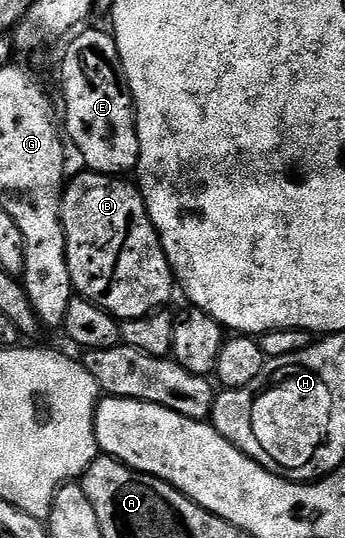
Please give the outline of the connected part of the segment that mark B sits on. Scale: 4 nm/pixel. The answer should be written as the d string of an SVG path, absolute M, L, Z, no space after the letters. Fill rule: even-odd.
M84 173L74 182L72 179L61 195L61 223L65 229L67 268L71 272L74 291L118 320L142 318L168 307L173 290L175 294L173 269L151 224L140 189L132 181L125 182L129 180L117 176Z

